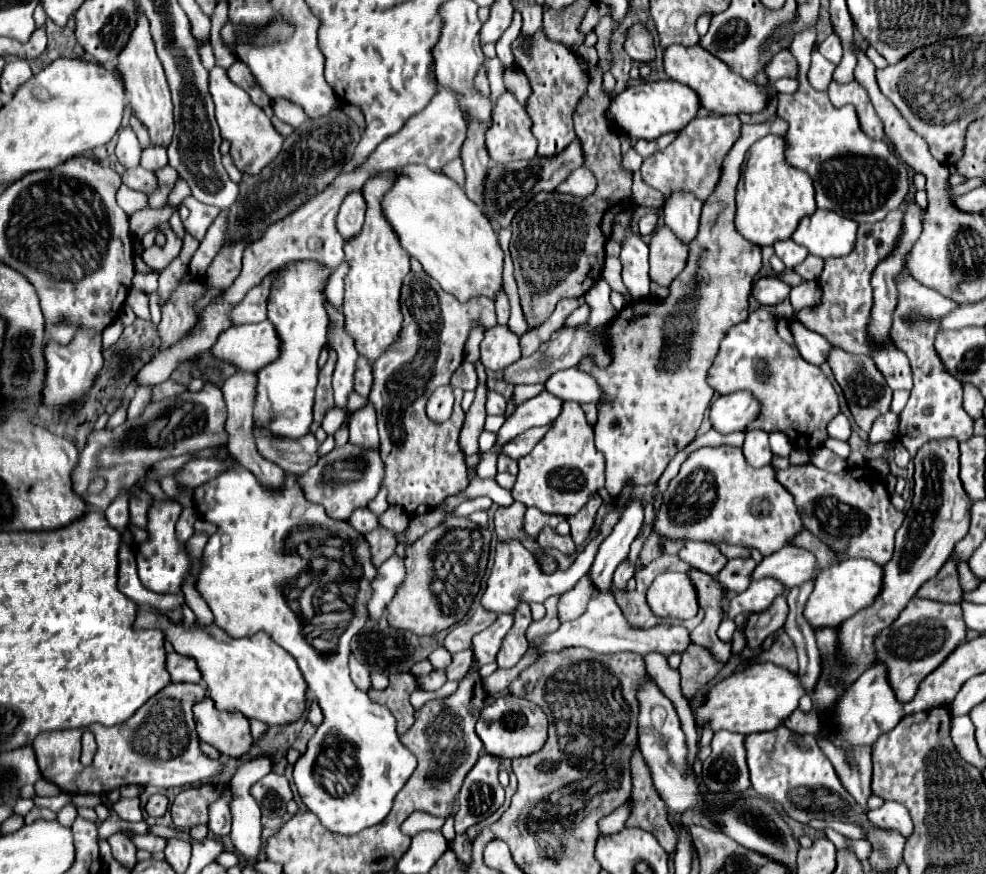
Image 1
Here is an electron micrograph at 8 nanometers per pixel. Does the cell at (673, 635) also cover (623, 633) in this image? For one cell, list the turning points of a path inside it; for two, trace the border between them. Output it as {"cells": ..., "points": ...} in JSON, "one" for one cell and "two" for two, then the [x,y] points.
{"cells":"one","points":[[648,639]]}

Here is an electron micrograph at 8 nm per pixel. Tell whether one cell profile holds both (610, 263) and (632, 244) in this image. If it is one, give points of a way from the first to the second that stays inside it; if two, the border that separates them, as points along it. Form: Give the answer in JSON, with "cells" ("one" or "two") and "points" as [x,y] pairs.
{"cells":"two","points":[[617,256],[622,264],[623,282],[625,283],[627,290],[629,290],[629,292],[631,293],[633,301]]}

